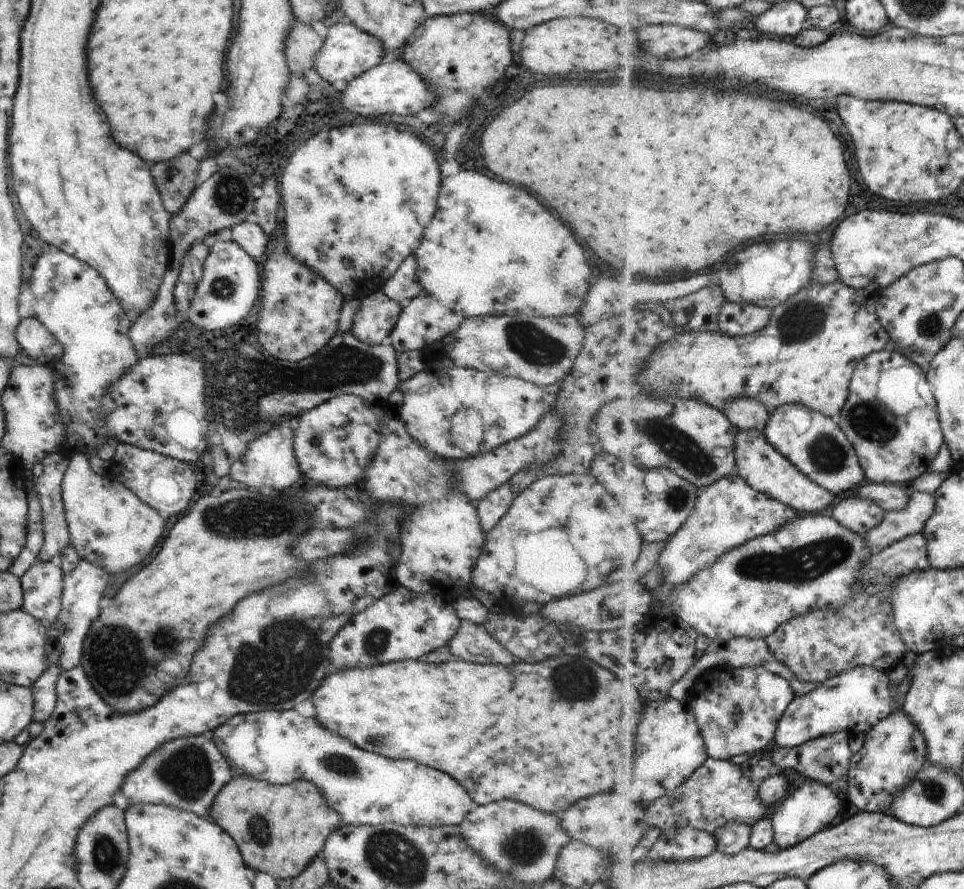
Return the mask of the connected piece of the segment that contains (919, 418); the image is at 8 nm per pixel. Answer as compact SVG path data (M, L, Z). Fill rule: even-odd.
M892 348L871 354L860 361L851 382L851 398L841 412L840 425L859 453L868 481L909 486L924 473L932 472L933 464L947 440L939 415L939 402L929 378L924 378L922 382L926 406L910 412L904 418L898 418L878 400L880 376L894 360L890 351ZM904 420L908 428L902 428Z

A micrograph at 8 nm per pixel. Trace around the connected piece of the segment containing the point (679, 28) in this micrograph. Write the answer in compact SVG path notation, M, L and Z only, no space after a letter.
M652 25L638 30L646 51L658 58L686 58L704 50L712 36L682 25Z

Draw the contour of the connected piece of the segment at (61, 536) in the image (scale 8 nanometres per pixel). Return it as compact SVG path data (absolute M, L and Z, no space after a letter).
M56 452L41 460L43 472L39 478L32 476L32 487L39 496L42 509L44 544L37 560L51 561L64 547L71 544L62 500L61 484L68 470L69 460Z

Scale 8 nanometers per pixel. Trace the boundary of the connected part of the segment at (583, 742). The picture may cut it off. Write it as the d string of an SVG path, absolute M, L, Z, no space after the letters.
M558 655L557 657L546 659L544 662L540 662L540 664L524 664L524 662L518 662L518 664L510 664L510 666L496 666L496 664L494 664L494 666L492 666L492 664L488 664L488 666L480 666L478 663L469 663L458 659L435 665L421 661L420 659L403 660L383 665L374 664L373 668L372 666L369 666L365 669L344 670L342 674L334 674L334 676L326 678L326 680L322 682L322 686L314 692L312 702L314 702L314 706L316 706L316 720L320 720L319 723L325 729L328 728L330 732L336 732L336 734L340 734L340 736L348 738L353 745L358 746L358 748L362 748L362 750L371 753L376 752L376 754L385 756L392 760L396 760L396 758L398 758L398 760L416 760L416 762L420 762L420 764L432 766L432 768L436 768L436 770L442 770L442 772L450 774L454 780L458 780L458 782L466 788L466 792L472 797L472 800L474 800L477 805L485 805L488 804L488 802L498 802L498 800L510 798L510 800L518 800L518 802L530 804L530 806L532 806L532 808L536 808L536 810L542 810L542 812L550 812L552 814L556 814L556 810L558 810L558 808L562 808L562 806L568 806L568 804L576 802L578 798L586 798L586 796L592 796L592 794L598 794L598 792L610 792L610 790L612 790L612 786L614 786L616 770L626 770L626 764L632 764L632 770L634 770L634 764L636 764L637 756L636 736L638 736L638 726L641 724L640 720L642 720L645 715L647 703L644 701L639 688L636 688L635 681L632 681L631 684L627 684L626 681L621 681L615 674L612 674L609 670L604 670L602 666L598 666L596 662L592 662L592 660L588 660L588 658L568 655Z

